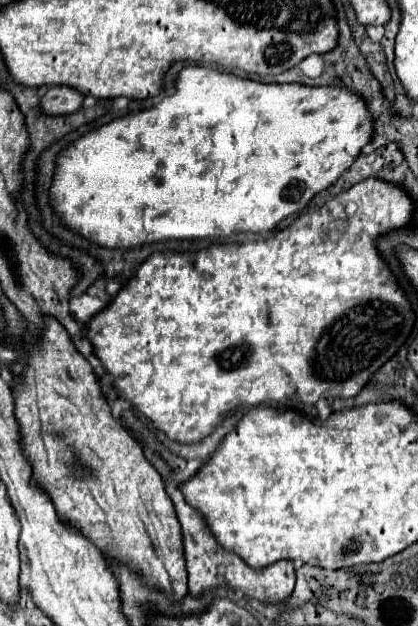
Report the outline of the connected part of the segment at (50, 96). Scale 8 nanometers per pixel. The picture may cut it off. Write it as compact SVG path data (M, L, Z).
M57 85L51 87L47 95L41 99L41 107L47 115L65 115L75 113L83 105L83 99L85 99L83 93L65 85Z

